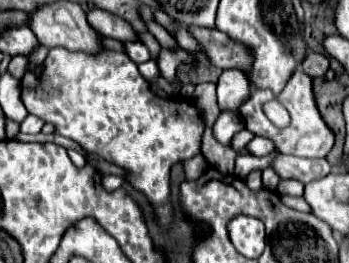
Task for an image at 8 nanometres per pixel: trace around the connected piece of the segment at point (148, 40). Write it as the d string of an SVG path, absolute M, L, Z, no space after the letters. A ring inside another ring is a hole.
M146 32L146 33L139 33L139 39L140 41L143 41L144 44L147 46L147 48L149 49L151 58L153 60L156 60L159 51L161 49L161 46L158 43L158 41L155 39L155 37L149 32Z

